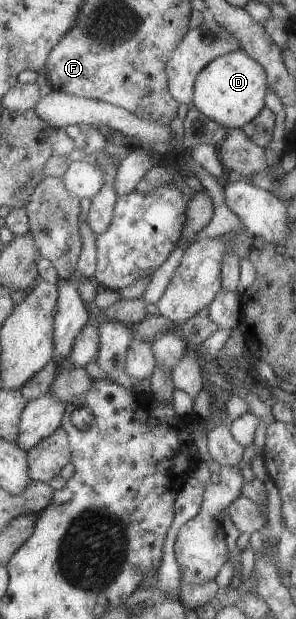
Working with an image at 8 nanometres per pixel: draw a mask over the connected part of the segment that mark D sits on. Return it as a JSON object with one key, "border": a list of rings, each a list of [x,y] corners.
{"border":[[[240,48],[215,57],[203,70],[197,73],[194,87],[192,104],[208,119],[214,120],[217,124],[226,129],[240,129],[244,124],[253,120],[264,107],[263,98],[267,94],[266,74],[263,68],[250,56],[247,56]]]}

